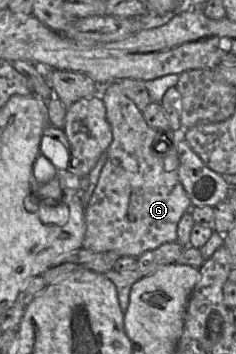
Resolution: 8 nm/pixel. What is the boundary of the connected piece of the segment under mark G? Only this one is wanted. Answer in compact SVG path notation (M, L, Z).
M117 81L106 85L102 100L112 129L112 142L98 184L86 205L82 248L138 258L162 244L176 242L178 223L191 208L178 176L177 145L183 134L149 127L142 111L123 93Z

